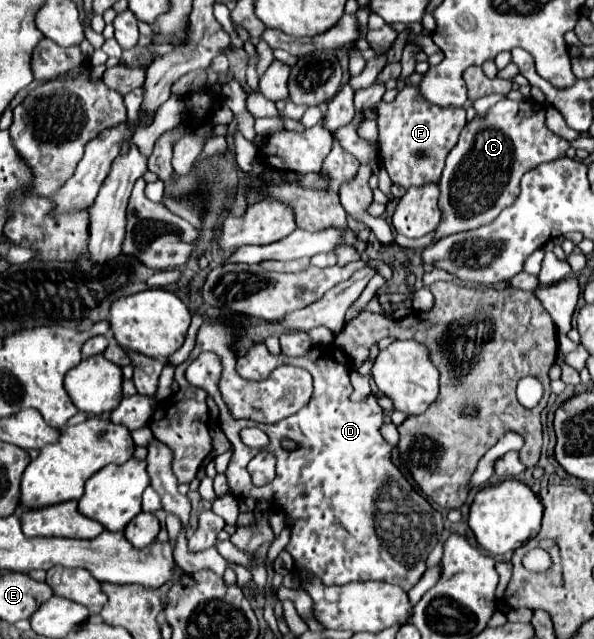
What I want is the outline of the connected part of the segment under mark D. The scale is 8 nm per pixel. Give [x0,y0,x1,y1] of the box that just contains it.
[187,343,443,591]

